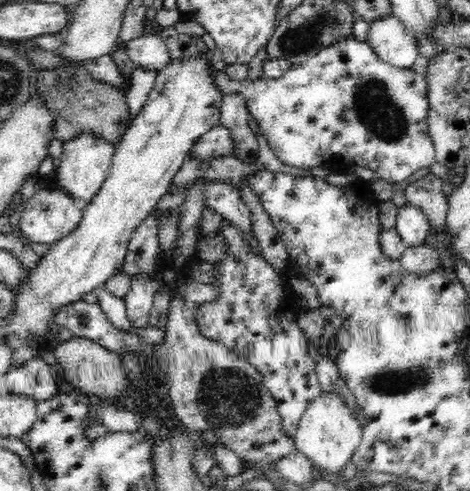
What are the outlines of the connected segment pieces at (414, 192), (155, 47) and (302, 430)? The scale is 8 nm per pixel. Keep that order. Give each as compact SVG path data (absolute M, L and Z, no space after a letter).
M428 173L406 186L403 190L407 204L420 207L426 214L432 227L438 231L438 239L445 241L445 209L447 203L444 200L444 181L436 174Z
M146 34L122 44L136 67L158 72L172 60L160 36Z
M324 391L311 399L294 436L295 450L305 454L326 474L340 472L362 440L363 428L340 395Z

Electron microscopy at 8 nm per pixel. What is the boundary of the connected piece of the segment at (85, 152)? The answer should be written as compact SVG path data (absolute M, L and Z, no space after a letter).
M90 134L78 136L63 144L60 164L55 168L54 176L63 190L81 206L90 204L107 179L112 164L115 145Z

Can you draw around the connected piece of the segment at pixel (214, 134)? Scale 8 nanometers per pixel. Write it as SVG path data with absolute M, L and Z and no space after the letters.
M219 121L206 134L199 136L189 150L189 157L208 160L208 158L234 156L236 154L234 134L230 134L230 131L232 129Z

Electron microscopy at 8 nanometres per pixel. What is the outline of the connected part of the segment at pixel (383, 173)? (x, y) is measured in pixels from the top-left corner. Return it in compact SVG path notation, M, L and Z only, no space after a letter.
M353 36L348 39L342 39L335 42L332 46L327 46L319 50L312 58L308 58L300 64L292 65L284 76L274 79L273 77L259 77L258 79L234 80L226 74L225 65L218 64L215 67L216 84L221 89L222 94L230 94L230 92L239 92L246 101L247 108L250 110L252 122L259 127L259 132L266 137L268 144L272 147L274 154L284 163L291 167L309 169L320 164L328 162L328 154L338 154L342 156L346 152L348 162L370 168L375 172L377 179L386 180L389 183L402 182L409 176L412 176L416 170L420 168L428 168L436 162L434 143L432 137L428 133L428 87L426 87L426 79L421 74L416 74L412 69L395 68L391 64L380 60L380 57L374 52L372 45L367 41L360 41Z

